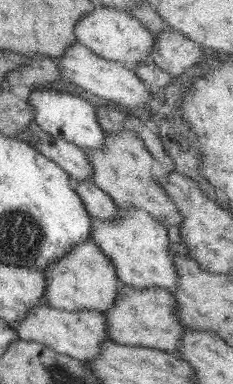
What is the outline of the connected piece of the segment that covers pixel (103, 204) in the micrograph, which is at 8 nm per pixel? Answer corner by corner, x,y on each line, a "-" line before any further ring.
91,179
73,181
73,188
92,218
97,220
112,220
112,218
116,218
119,208
105,192
102,192
101,189
94,185

